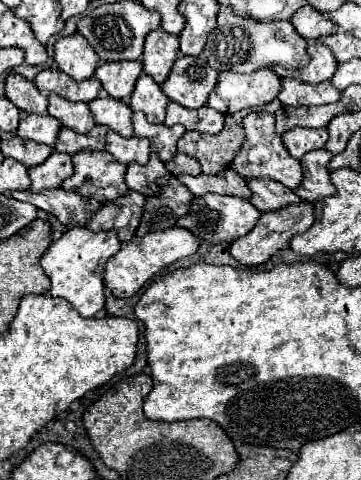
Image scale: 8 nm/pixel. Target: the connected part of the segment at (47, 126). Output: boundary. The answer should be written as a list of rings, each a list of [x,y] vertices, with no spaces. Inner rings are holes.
[[[20,112],[18,136],[24,140],[34,140],[34,142],[54,146],[60,126],[62,126],[60,120],[56,120],[50,114],[40,116],[40,114],[30,114],[30,112]]]

